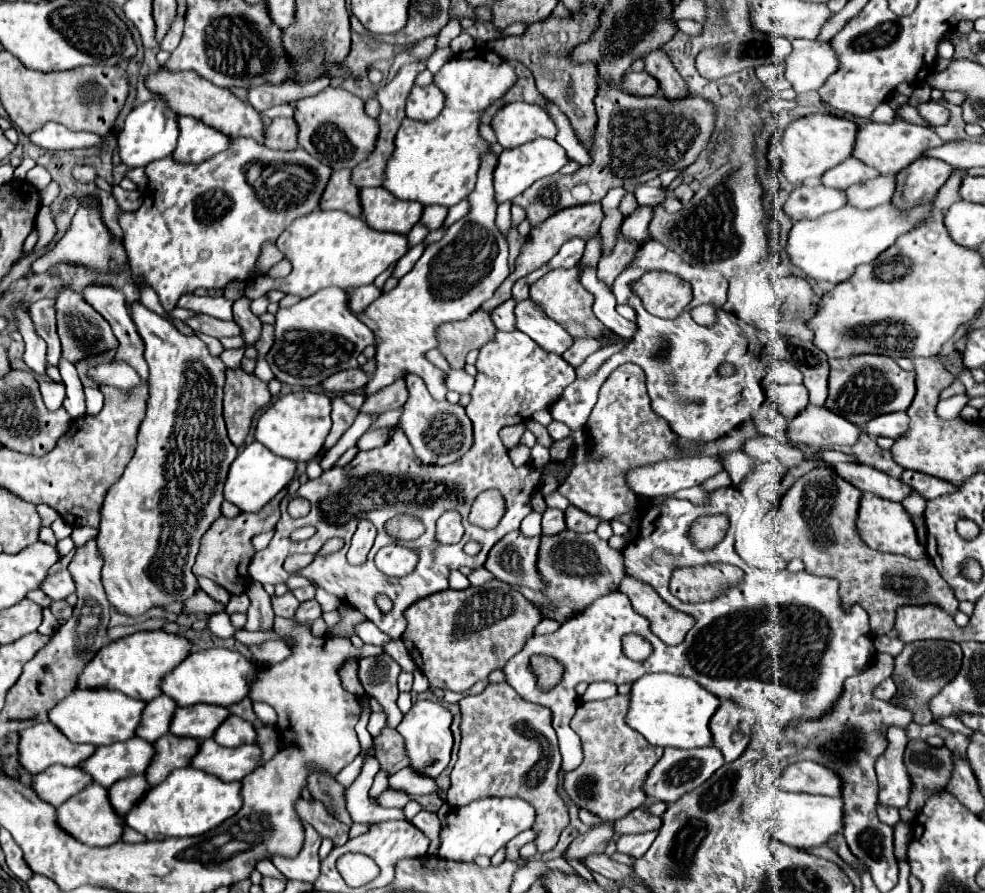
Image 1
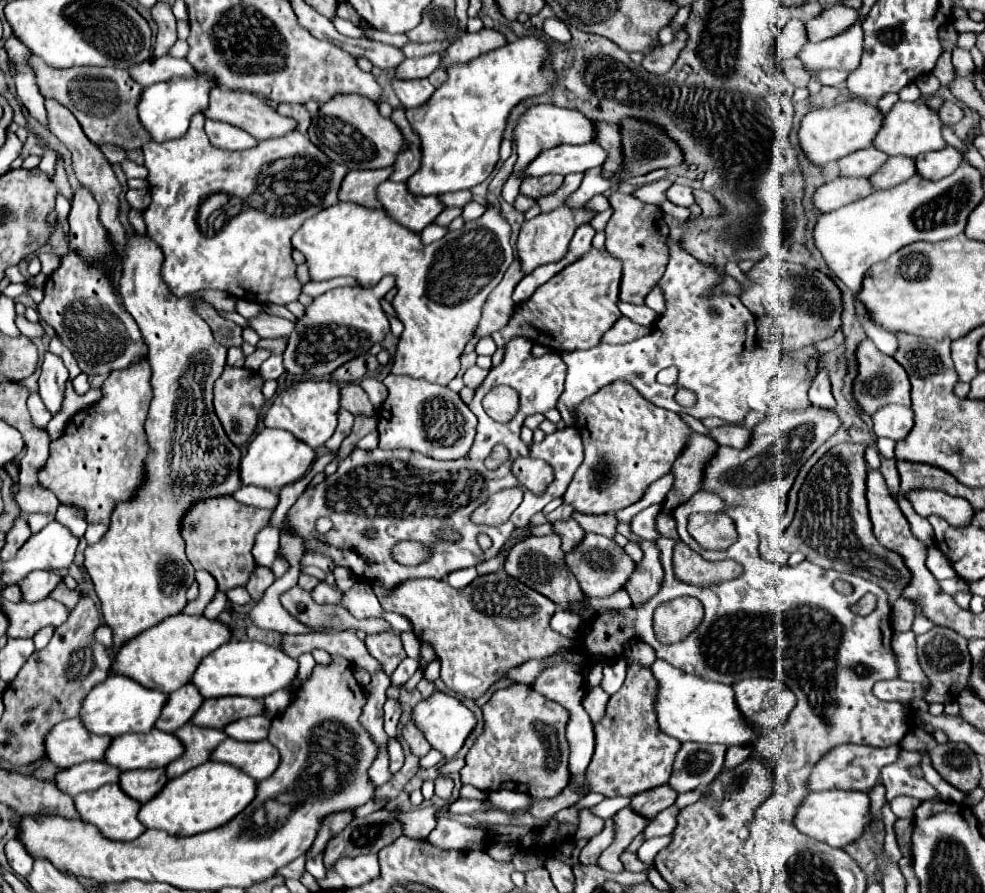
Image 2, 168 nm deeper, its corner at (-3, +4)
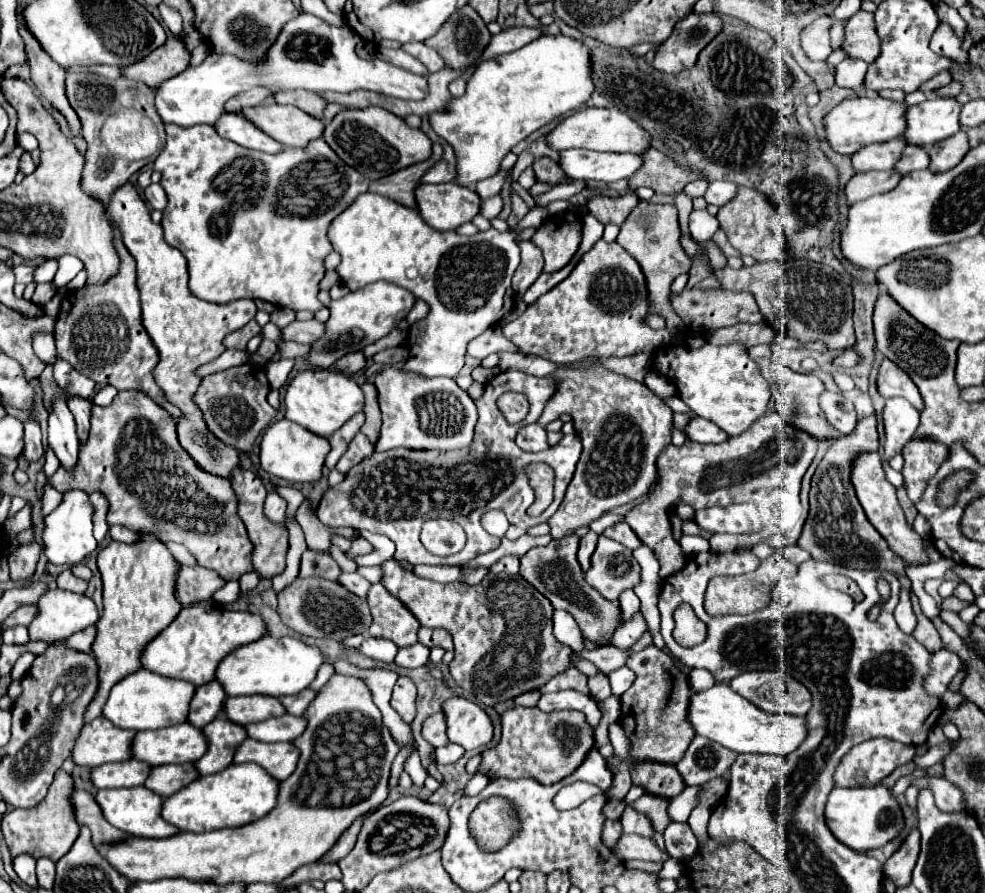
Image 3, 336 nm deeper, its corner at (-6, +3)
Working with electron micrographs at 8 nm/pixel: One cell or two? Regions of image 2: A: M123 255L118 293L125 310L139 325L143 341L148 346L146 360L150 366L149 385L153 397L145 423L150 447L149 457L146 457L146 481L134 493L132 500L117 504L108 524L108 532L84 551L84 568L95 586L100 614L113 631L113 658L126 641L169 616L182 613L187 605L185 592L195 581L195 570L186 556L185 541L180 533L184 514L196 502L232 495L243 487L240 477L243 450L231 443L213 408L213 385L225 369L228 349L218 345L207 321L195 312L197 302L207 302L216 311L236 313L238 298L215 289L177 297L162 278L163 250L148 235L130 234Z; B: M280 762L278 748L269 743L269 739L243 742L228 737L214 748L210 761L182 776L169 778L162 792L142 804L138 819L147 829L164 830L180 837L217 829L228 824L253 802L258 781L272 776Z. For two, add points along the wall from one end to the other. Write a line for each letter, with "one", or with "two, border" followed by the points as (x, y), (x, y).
A: one
B: two, border (210, 760), (235, 765), (257, 781)

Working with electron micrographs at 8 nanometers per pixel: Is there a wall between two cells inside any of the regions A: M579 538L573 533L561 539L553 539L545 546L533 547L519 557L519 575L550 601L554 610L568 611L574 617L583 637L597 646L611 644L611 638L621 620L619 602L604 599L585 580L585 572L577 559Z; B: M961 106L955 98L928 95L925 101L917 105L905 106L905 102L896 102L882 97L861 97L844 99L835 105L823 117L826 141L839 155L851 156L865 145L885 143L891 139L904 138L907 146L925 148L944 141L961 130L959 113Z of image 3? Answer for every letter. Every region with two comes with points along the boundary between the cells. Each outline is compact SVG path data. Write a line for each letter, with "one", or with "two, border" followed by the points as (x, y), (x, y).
A: one
B: two, border (907, 106), (904, 109), (905, 124), (901, 137)

